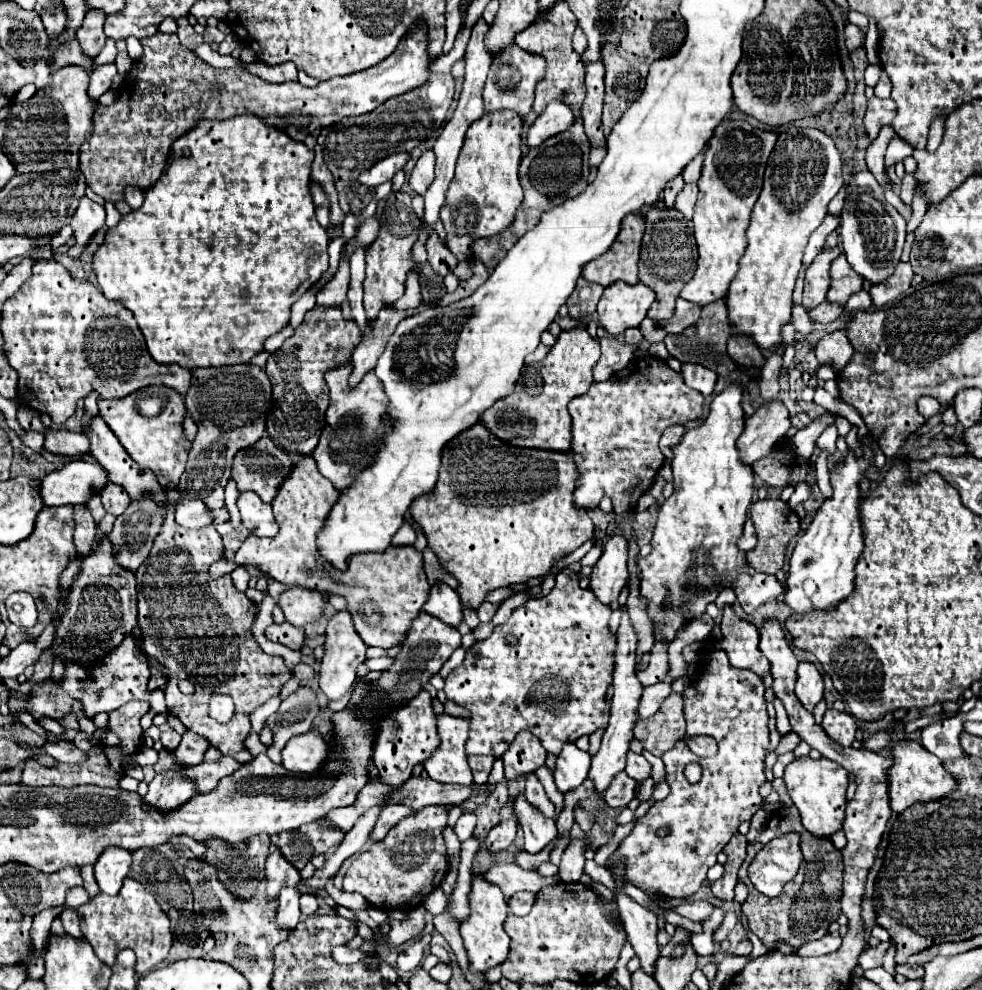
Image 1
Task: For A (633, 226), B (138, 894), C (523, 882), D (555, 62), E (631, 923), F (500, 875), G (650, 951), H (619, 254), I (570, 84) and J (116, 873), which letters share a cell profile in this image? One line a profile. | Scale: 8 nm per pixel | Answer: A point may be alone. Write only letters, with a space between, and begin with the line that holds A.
A H
B
C F
D I
E G
J

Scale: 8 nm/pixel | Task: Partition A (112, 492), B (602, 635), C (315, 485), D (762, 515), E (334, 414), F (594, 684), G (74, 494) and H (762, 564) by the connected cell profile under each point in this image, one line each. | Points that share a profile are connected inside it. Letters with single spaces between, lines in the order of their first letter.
A
B F
C
D H
E
G

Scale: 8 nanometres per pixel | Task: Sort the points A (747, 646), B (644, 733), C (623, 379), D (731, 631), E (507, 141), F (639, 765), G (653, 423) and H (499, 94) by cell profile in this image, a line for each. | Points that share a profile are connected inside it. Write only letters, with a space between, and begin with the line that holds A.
A D
B
C G
E
F
H

